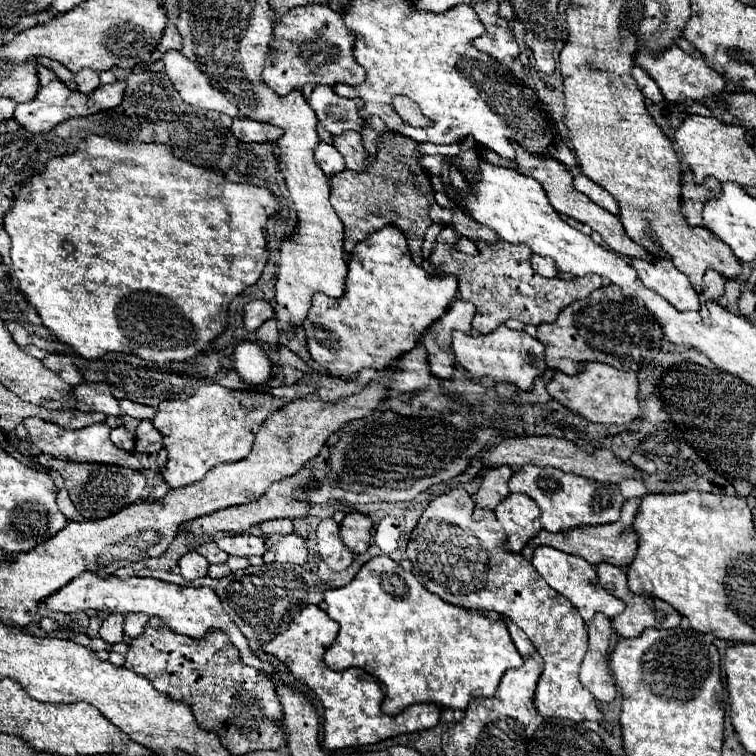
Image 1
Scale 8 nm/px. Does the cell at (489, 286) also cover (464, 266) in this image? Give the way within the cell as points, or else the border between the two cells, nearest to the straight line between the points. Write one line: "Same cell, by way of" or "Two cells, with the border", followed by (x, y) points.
Same cell, by way of (483, 278), (467, 270)

